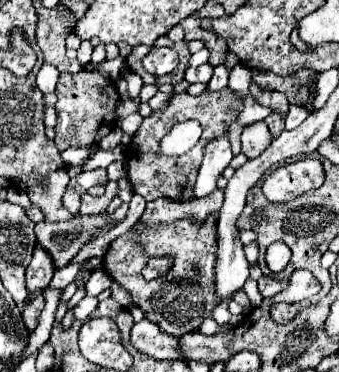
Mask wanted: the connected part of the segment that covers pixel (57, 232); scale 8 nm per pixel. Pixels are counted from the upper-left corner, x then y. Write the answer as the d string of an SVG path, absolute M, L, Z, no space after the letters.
M106 213L96 217L82 217L74 215L70 221L60 225L50 225L48 221L36 223L36 237L38 243L52 255L56 269L64 267L96 233L94 225L104 225Z

